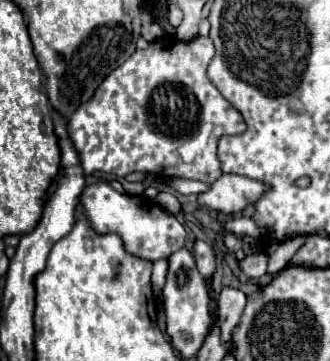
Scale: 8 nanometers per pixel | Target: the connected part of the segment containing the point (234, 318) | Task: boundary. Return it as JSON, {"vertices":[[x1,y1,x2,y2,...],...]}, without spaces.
{"vertices":[[222,287,220,299,218,299,218,313,220,313,220,331,222,331,222,343,230,343,232,329,238,325,246,305,246,295,236,287]]}

